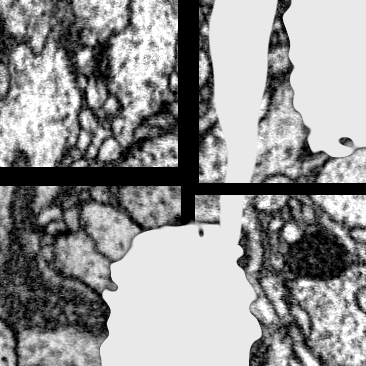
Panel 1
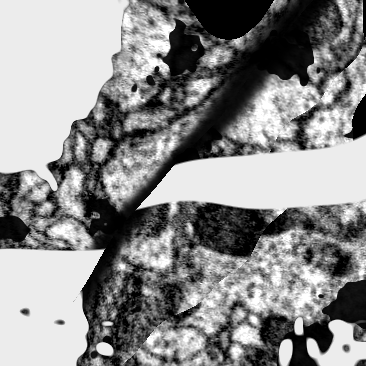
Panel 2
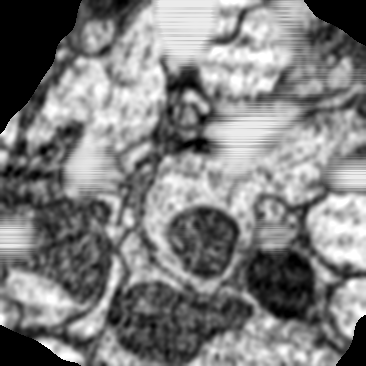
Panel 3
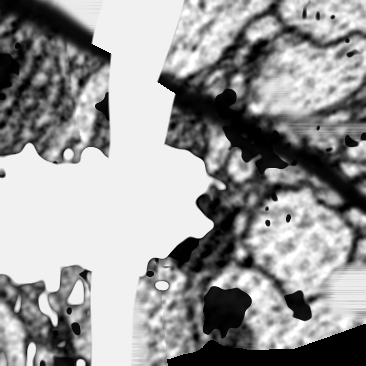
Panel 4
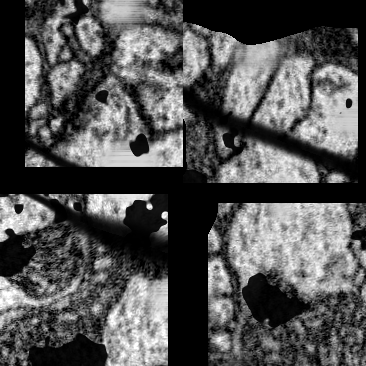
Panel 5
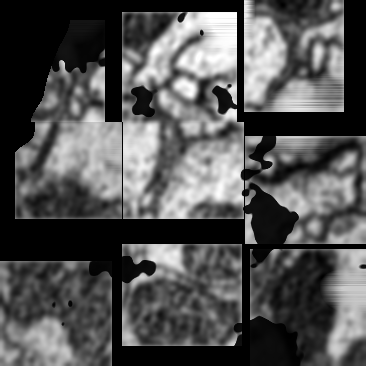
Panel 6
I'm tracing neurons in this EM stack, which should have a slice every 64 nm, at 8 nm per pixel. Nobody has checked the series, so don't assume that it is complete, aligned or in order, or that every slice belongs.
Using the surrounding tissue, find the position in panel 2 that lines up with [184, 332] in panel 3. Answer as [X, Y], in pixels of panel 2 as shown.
[155, 309]

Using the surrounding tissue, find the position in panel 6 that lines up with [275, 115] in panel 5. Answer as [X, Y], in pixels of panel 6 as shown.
[209, 54]

